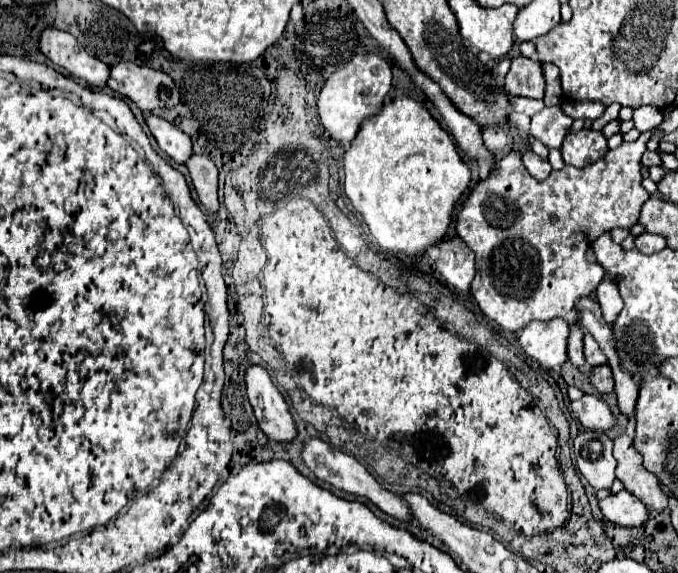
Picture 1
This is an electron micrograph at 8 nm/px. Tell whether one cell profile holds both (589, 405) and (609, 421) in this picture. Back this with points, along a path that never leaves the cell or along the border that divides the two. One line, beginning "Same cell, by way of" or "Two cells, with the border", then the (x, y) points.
Same cell, by way of (599, 412)

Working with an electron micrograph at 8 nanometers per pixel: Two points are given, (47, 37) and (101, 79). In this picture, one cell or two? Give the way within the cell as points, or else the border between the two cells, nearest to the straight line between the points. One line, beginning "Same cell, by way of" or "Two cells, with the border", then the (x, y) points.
Same cell, by way of (73, 55)

